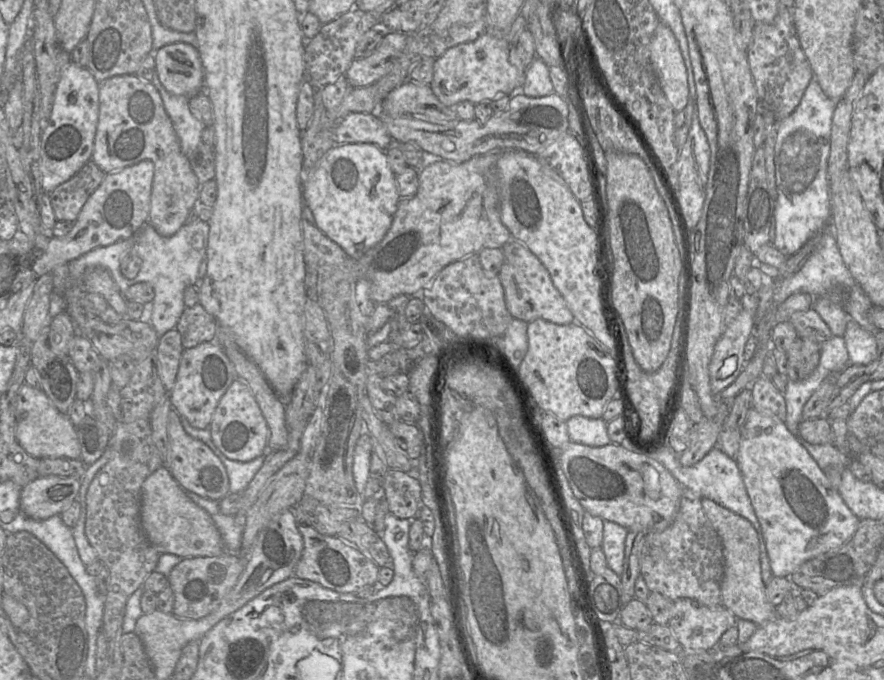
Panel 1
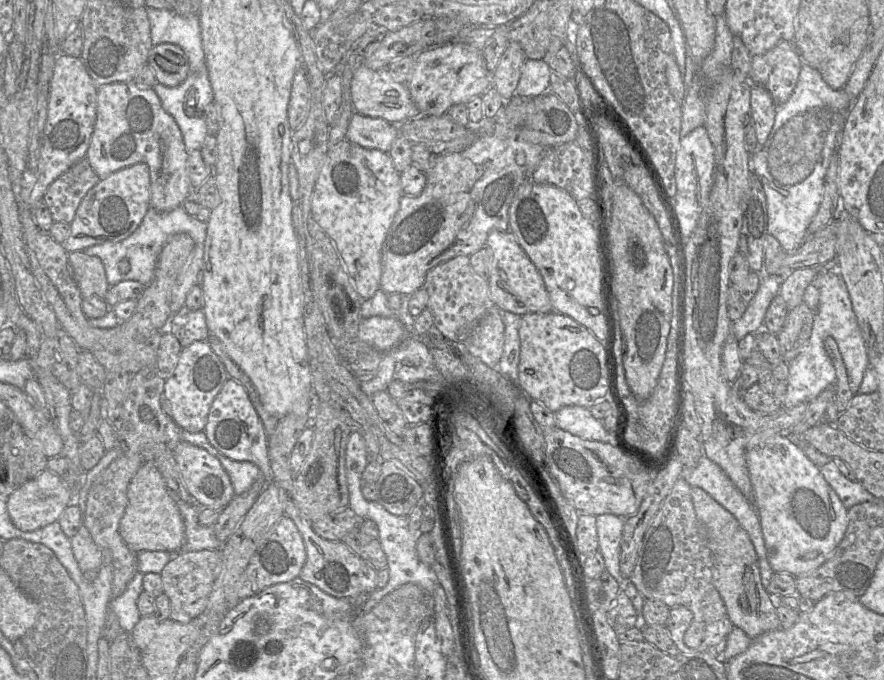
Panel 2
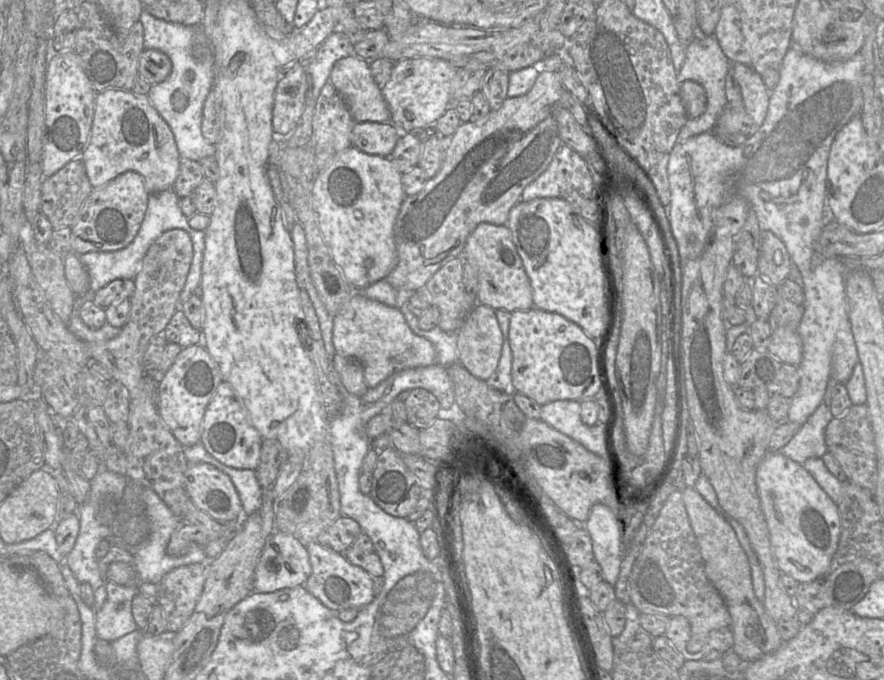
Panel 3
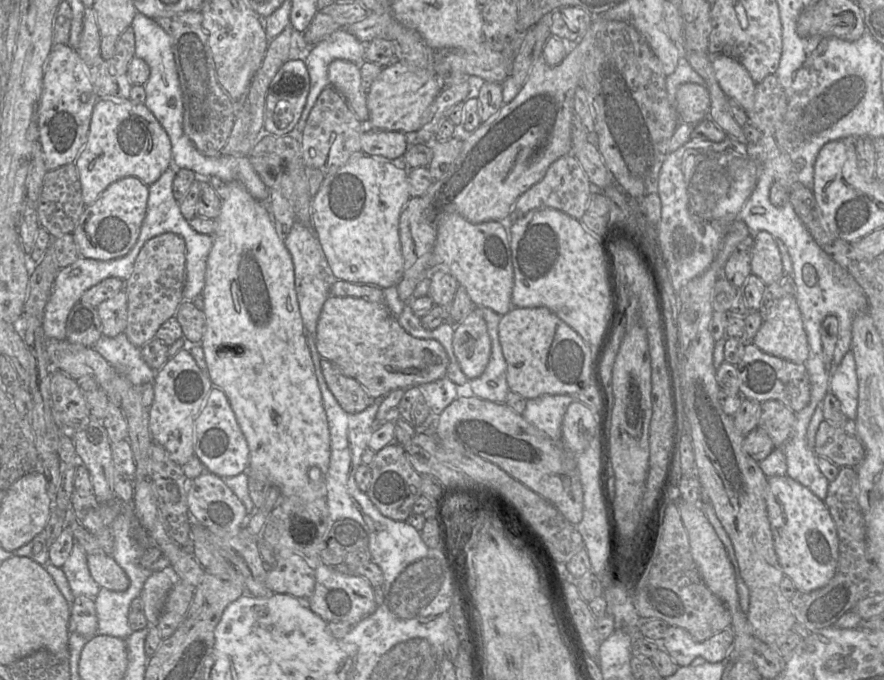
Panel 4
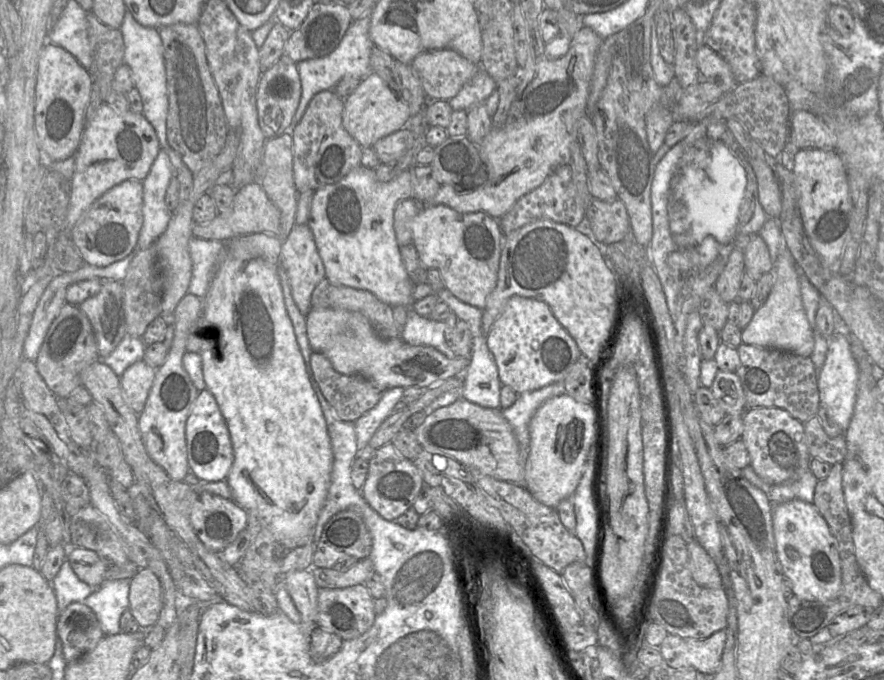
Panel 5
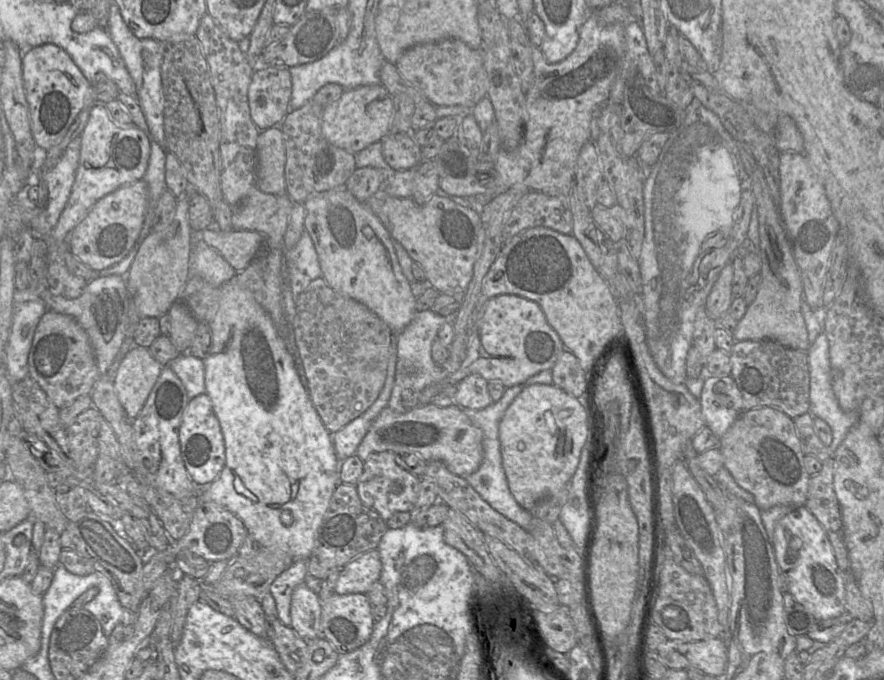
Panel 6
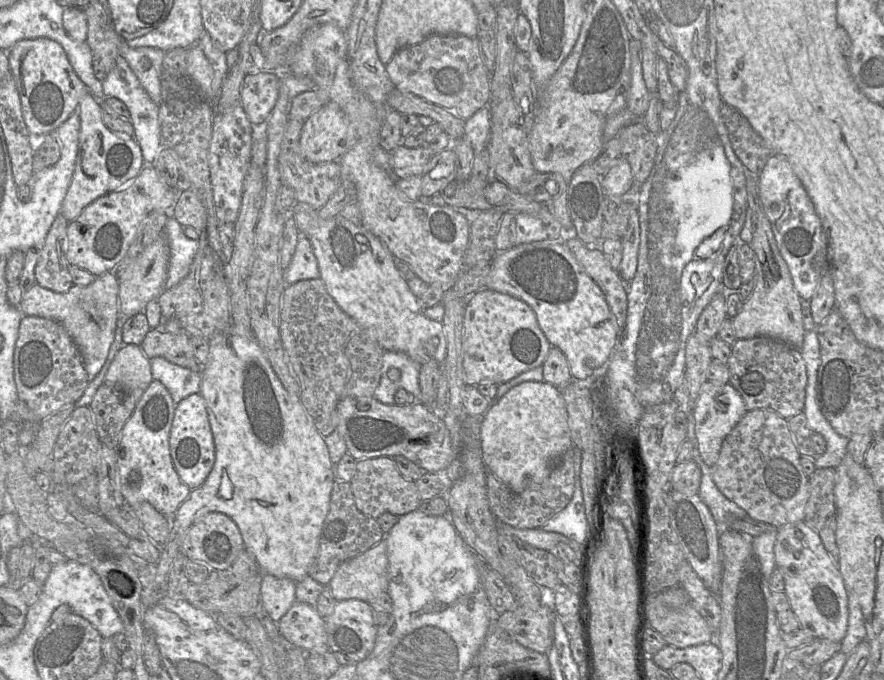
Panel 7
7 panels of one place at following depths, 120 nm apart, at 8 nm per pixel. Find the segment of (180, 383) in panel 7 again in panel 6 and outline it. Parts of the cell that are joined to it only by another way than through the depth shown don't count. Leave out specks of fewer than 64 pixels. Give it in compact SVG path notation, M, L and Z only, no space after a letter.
M181 353L169 367L183 383L190 399L205 393L203 360L189 353Z

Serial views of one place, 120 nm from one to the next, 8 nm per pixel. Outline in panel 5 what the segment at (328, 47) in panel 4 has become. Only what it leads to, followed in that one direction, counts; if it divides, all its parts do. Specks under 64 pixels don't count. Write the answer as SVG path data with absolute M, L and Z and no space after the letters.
M371 11L361 18L354 20L342 37L337 47L329 54L312 59L305 59L298 63L297 70L301 81L301 98L290 126L285 133L292 135L293 129L303 117L310 100L318 92L331 90L345 77L365 78L371 72L370 55L374 44L369 35Z

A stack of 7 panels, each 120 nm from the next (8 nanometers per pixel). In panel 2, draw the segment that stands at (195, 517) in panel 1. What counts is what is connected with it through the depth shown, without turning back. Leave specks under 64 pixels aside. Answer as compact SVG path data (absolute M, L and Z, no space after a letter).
M146 462L131 479L127 506L119 524L119 534L133 552L168 551L176 553L185 539L185 526L177 504L153 462Z

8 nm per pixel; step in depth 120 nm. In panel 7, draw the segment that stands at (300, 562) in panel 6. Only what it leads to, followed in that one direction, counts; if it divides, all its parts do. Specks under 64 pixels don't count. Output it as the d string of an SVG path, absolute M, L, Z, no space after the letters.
M264 573L261 581L262 610L276 623L295 601L297 581Z

